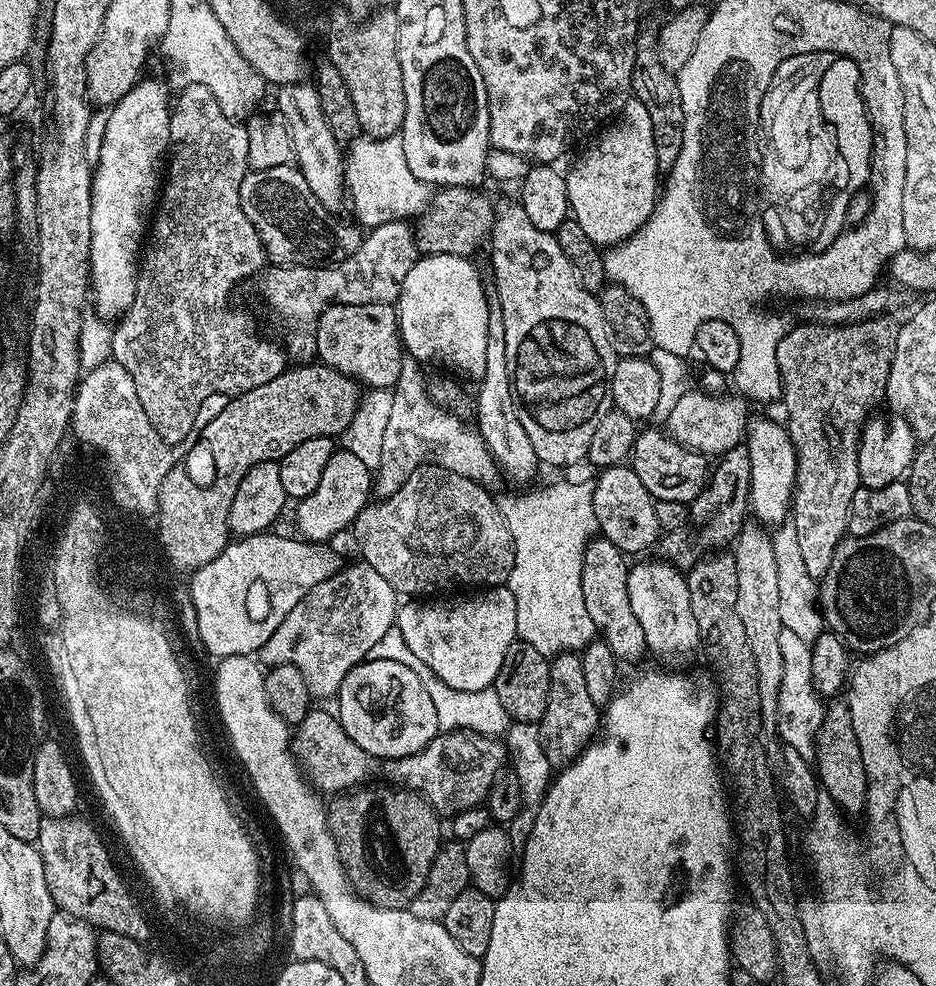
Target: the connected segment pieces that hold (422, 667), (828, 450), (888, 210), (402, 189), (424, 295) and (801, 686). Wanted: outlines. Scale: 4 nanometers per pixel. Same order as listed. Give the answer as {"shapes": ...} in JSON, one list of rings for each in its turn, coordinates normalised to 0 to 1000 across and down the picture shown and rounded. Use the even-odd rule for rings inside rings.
{"shapes":[[[[422,634],[411,643],[408,643],[404,651],[400,651],[400,654],[395,655],[392,660],[392,669],[428,671],[432,675],[437,675],[438,678],[442,680],[447,684],[448,691],[451,692],[452,699],[459,703],[459,710],[464,715],[464,721],[467,723],[470,741],[499,741],[511,743],[513,746],[532,748],[541,742],[545,735],[538,718],[532,710],[532,704],[527,697],[504,702],[491,702],[483,697],[475,696],[453,671],[448,670],[438,661],[433,648],[429,647],[429,641]]],[[[931,323],[919,328],[890,331],[880,328],[860,327],[851,331],[843,332],[841,339],[831,347],[831,375],[833,376],[833,388],[835,390],[835,411],[838,418],[842,421],[840,433],[842,443],[846,445],[846,451],[850,457],[850,493],[846,497],[846,509],[844,512],[844,530],[853,542],[853,555],[861,574],[861,582],[875,590],[879,588],[884,580],[889,579],[889,567],[891,558],[897,553],[897,549],[906,543],[906,522],[908,521],[908,505],[921,494],[919,490],[919,478],[917,477],[917,462],[915,458],[919,454],[919,443],[923,436],[925,427],[933,421],[936,409],[944,406],[947,387],[951,383],[951,367],[955,363],[955,351],[957,350],[957,333],[948,333],[940,323]]],[[[968,124],[962,125],[962,142],[957,142],[957,146],[949,146],[949,142],[940,146],[940,130],[932,130],[932,212],[919,231],[907,230],[882,254],[859,259],[859,272],[864,277],[859,289],[864,291],[866,301],[910,303],[937,289],[937,282],[946,275],[949,265],[968,251],[968,233],[964,233],[964,189],[967,185]],[[893,280],[897,280],[897,284],[893,284]]],[[[426,137],[413,138],[411,141],[385,138],[373,150],[369,157],[369,194],[374,211],[376,207],[390,232],[400,232],[421,222],[447,221],[457,212],[462,200],[460,188],[438,175]]],[[[468,258],[450,259],[443,270],[434,278],[425,305],[425,324],[427,326],[427,348],[439,364],[452,370],[467,369],[470,375],[478,375],[488,382],[497,381],[504,387],[511,387],[519,379],[519,339],[521,338],[521,301],[517,288],[509,277],[505,265],[499,260]]],[[[845,639],[834,640],[833,650],[835,651],[835,698],[831,700],[829,745],[841,758],[853,761],[853,765],[857,765],[859,771],[866,772],[882,717],[876,703],[871,700],[870,689],[866,688],[868,654],[857,651],[857,647],[853,647],[853,643],[847,643]]]]}

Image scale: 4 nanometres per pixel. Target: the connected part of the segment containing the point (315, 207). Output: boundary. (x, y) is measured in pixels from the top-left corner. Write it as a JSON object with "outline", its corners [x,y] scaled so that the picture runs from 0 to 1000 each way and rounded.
{"outline":[[[311,165],[293,168],[292,171],[282,171],[279,174],[266,173],[256,190],[256,204],[263,221],[271,229],[276,241],[282,246],[285,263],[295,270],[311,270],[314,268],[332,268],[334,270],[349,270],[368,264],[378,254],[382,254],[387,239],[380,236],[372,227],[366,227],[356,216],[350,215],[335,201],[335,193],[327,189],[327,181],[323,181],[319,170]]]}

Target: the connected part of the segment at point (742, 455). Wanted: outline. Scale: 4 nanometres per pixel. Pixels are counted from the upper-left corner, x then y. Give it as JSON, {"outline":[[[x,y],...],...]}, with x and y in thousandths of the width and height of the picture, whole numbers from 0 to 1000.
{"outline":[[[787,452],[776,456],[764,468],[763,474],[757,478],[756,487],[752,490],[752,496],[746,501],[746,505],[740,507],[737,515],[741,520],[741,526],[737,533],[732,534],[730,539],[709,540],[703,549],[704,563],[721,576],[734,578],[739,576],[753,564],[764,561],[772,552],[781,553],[791,542],[791,537],[797,530],[797,524],[801,519],[801,460],[798,453]]]}

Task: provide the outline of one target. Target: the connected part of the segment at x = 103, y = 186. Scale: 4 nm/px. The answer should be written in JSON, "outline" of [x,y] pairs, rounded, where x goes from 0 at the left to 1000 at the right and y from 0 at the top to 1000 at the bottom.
{"outline":[[[174,80],[146,81],[140,91],[119,106],[115,123],[111,126],[111,139],[107,142],[107,163],[104,161],[98,175],[98,204],[96,205],[96,292],[101,317],[114,325],[124,325],[142,308],[146,296],[146,278],[152,259],[152,244],[156,239],[156,220],[168,206],[173,194],[173,175],[182,154],[182,89]]]}

